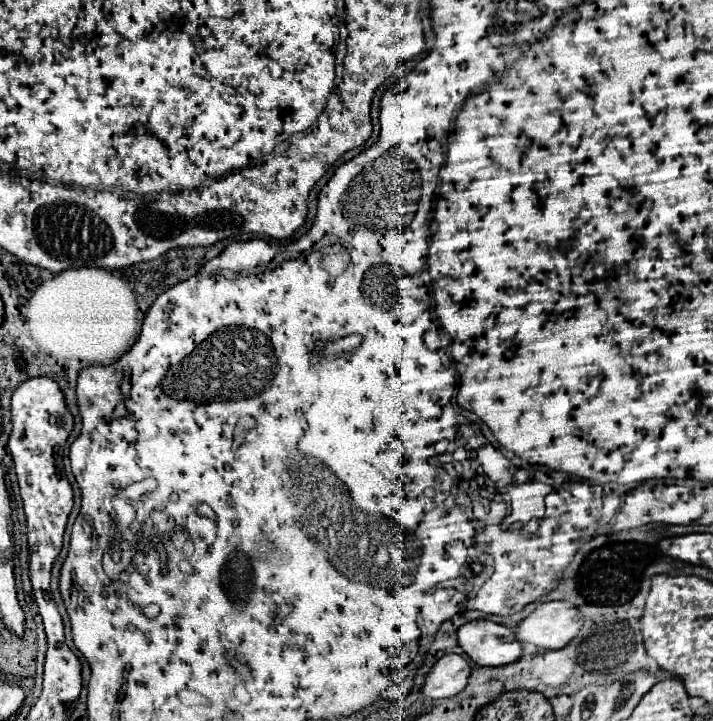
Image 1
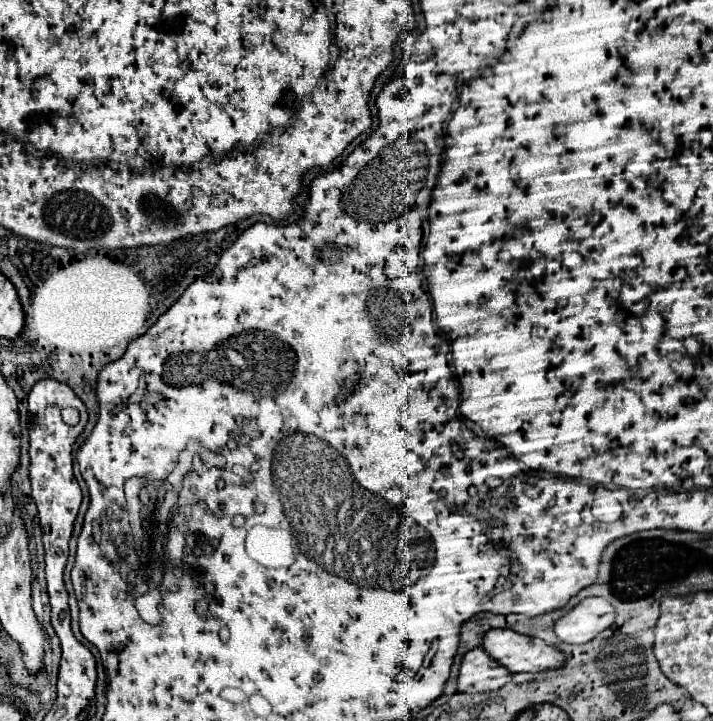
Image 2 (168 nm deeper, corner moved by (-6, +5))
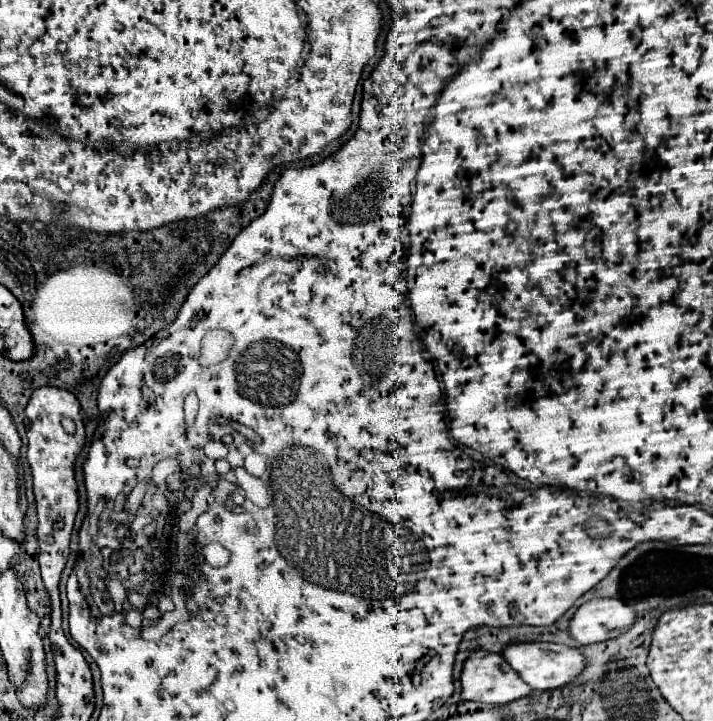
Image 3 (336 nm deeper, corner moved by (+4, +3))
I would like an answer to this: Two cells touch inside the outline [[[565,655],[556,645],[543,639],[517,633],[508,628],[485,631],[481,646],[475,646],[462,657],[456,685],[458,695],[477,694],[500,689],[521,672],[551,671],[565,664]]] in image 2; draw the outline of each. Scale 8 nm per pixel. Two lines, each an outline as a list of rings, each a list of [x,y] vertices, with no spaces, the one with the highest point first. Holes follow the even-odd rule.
[[[492,628],[485,631],[481,647],[491,659],[505,667],[513,676],[521,672],[551,671],[557,667],[562,667],[566,660],[565,655],[556,645],[548,644],[543,639],[517,633],[517,631],[508,628]]]
[[[481,646],[465,653],[459,671],[456,679],[458,695],[497,690],[513,678],[511,672],[491,659]]]

